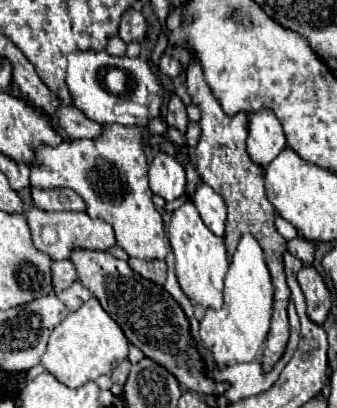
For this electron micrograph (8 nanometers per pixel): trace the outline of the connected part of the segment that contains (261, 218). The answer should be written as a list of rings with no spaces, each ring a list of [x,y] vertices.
[[[193,59],[187,65],[187,93],[191,95],[193,103],[201,109],[201,135],[199,135],[199,145],[195,147],[195,157],[197,157],[197,171],[201,175],[201,181],[207,183],[213,191],[217,191],[227,205],[227,233],[225,233],[225,243],[227,243],[227,253],[231,255],[239,243],[239,237],[249,231],[255,235],[259,245],[265,251],[265,261],[271,271],[273,287],[275,287],[275,305],[273,305],[273,319],[271,319],[271,331],[263,347],[263,367],[269,371],[279,357],[285,351],[287,339],[289,339],[289,323],[287,323],[287,305],[289,305],[289,287],[285,283],[285,271],[283,271],[283,253],[287,247],[287,241],[283,239],[281,233],[275,229],[275,207],[269,203],[265,195],[265,179],[263,179],[263,167],[257,165],[245,149],[247,141],[247,113],[239,111],[235,115],[223,113],[219,101],[213,97],[209,85],[203,79],[203,69],[197,59]]]

